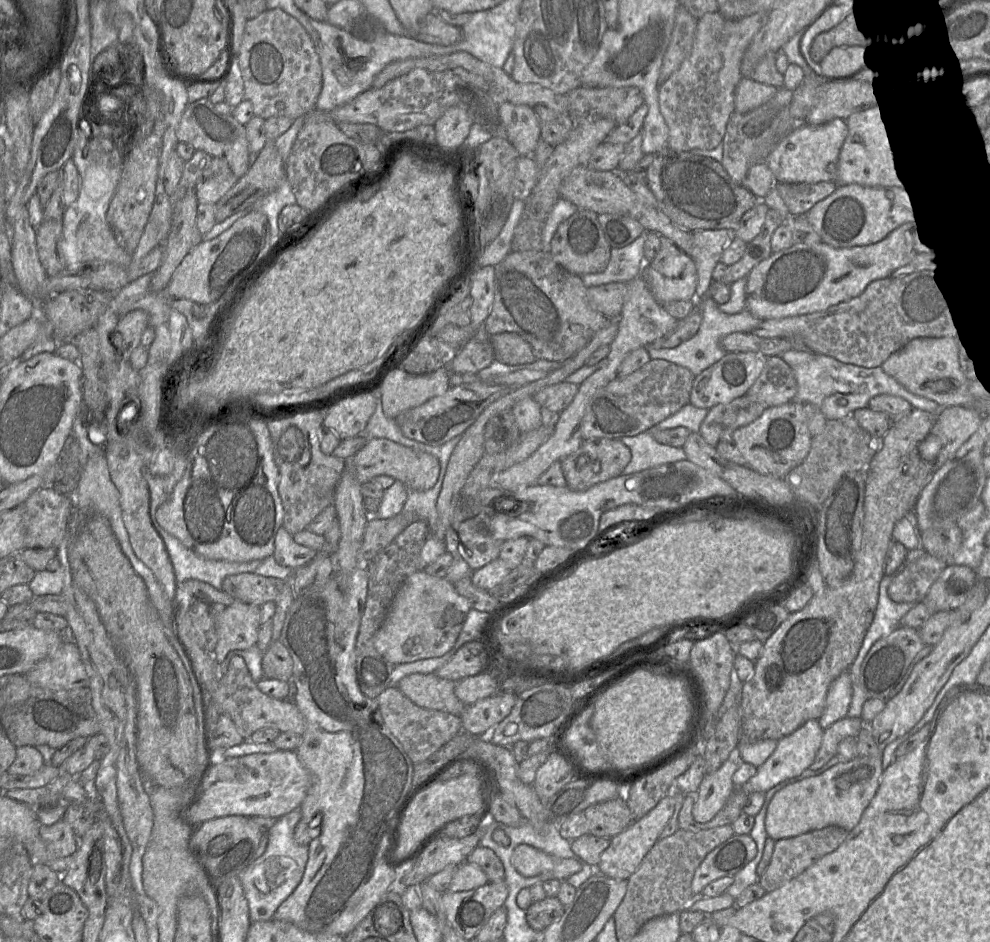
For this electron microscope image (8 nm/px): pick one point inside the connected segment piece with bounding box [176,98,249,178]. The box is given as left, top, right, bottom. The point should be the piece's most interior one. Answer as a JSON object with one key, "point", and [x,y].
{"point":[201,125]}

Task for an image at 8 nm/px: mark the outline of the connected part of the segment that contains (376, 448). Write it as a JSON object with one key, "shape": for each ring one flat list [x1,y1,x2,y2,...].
{"shape":[[372,438,351,459,350,465,357,480,364,484,379,475,391,476,401,481,407,489,424,491,432,488,438,479,438,459,428,453,416,451,385,438]]}

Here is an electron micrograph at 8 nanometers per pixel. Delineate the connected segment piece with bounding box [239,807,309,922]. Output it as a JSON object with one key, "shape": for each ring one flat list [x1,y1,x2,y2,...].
{"shape":[[299,807,278,818,268,830,268,844,265,852,252,860,239,875,248,903,251,922,273,919,280,904,285,901,301,882,308,861,308,846,299,844,294,839,294,830,301,820]]}

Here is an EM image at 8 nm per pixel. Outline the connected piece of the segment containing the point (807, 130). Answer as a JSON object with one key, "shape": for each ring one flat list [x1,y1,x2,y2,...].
{"shape":[[840,118,821,125,797,124,773,148,766,159,766,164,778,183,836,183,838,157,847,134,846,122]]}

